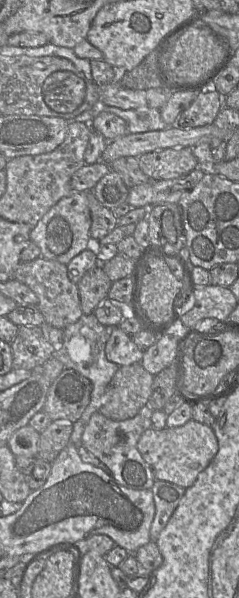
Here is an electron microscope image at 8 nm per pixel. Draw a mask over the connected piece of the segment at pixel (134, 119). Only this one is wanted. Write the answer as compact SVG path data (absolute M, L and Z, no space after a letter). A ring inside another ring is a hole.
M100 105L98 109L117 115L127 123L127 132L131 134L164 130L168 126L162 120L158 109L139 107L137 109L122 110L117 107Z

